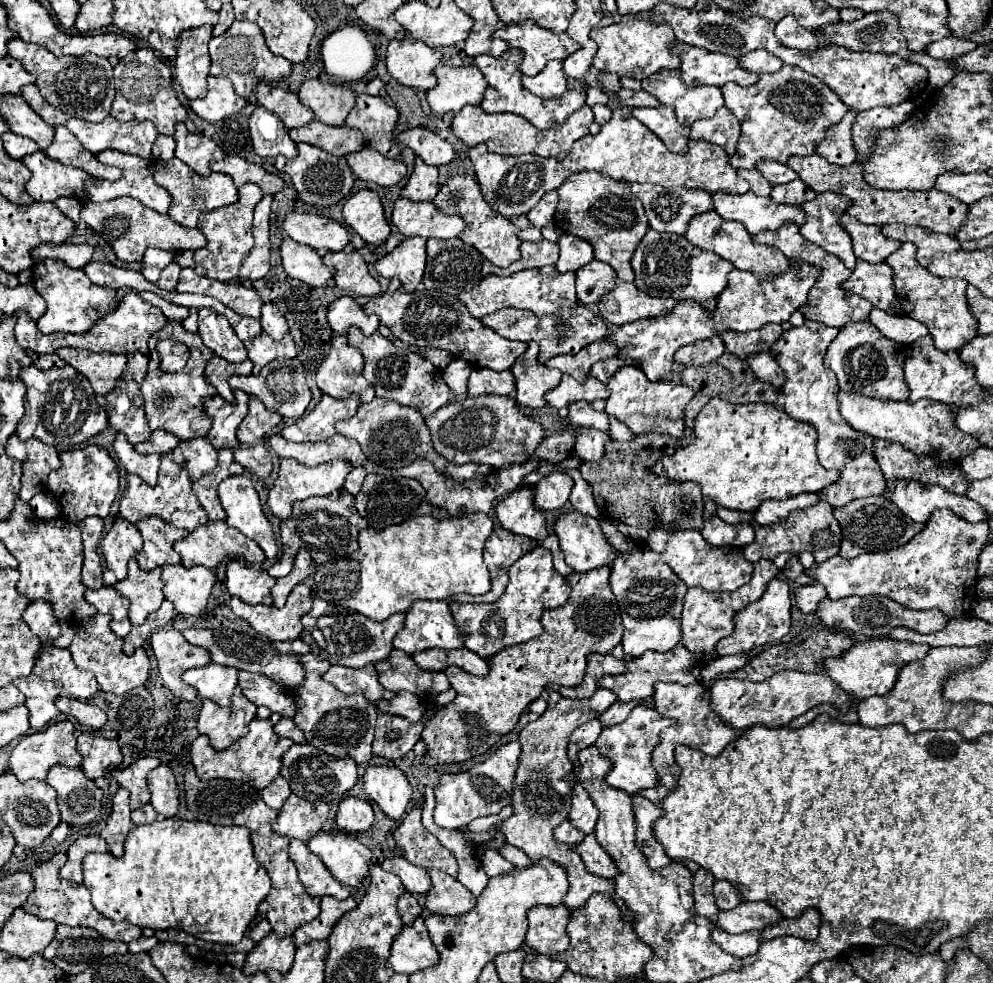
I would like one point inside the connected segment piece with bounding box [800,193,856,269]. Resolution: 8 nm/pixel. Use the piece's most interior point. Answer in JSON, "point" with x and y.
{"point":[823,214]}

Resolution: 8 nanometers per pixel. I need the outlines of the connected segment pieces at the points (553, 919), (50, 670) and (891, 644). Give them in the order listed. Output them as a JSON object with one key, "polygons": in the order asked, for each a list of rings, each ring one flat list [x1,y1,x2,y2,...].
{"polygons":[[[564,905,558,907,532,907,528,911,530,929,526,933,526,943,542,955,562,953,570,945,566,925,570,921,570,909]],[[46,647,34,665,34,673,48,681,60,681,70,697,90,699,98,691,98,683,90,671,80,671,68,649]],[[870,639,864,643,856,643,854,647,850,647,842,657,838,659,826,659,824,667,826,673,844,689,854,693,860,699,866,699,870,695,886,695,896,679,900,669,906,663,924,659,924,655,928,653,930,645,916,645,916,643,908,643,908,641,894,641,894,639]]]}

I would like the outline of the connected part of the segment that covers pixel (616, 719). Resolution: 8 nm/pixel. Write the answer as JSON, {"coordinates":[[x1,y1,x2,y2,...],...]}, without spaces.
{"coordinates":[[652,697,642,699,642,701,632,701,632,703,614,703,606,713,602,713,602,715,600,715,602,725,604,725,604,727,612,727,612,725,622,723,622,721,630,715,632,707,636,707,636,705,646,705,646,707,652,707,652,709,654,709]]}

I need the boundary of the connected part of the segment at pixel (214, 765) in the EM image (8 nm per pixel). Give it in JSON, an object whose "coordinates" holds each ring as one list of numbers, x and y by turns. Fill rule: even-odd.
{"coordinates":[[254,719,248,725,248,733,244,737,240,737,232,747,224,749,224,751,216,751,212,749,212,745,208,743,206,735,200,735,192,747,190,747,190,757,192,757,192,765,196,767,196,773,200,779,230,779,230,781,244,781,250,783,254,789,264,789,266,785,272,783,272,779,280,773,280,759,282,753,290,747,292,743,284,737,278,737,274,733,274,725,270,719,262,721,262,719]]}

